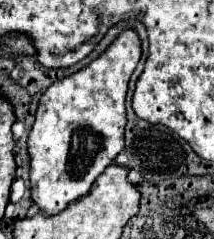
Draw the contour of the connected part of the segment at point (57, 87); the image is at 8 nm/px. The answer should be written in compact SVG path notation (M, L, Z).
M127 28L89 66L65 80L53 82L53 86L43 92L27 140L31 156L31 200L41 212L57 214L65 210L69 202L85 196L95 178L123 150L123 132L127 124L125 94L139 58L139 34Z

